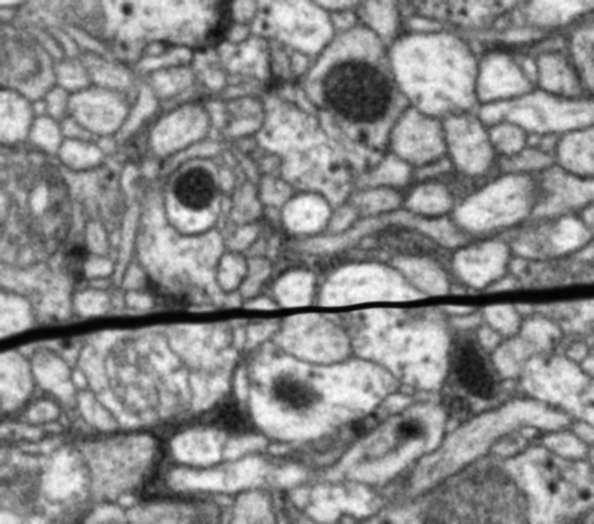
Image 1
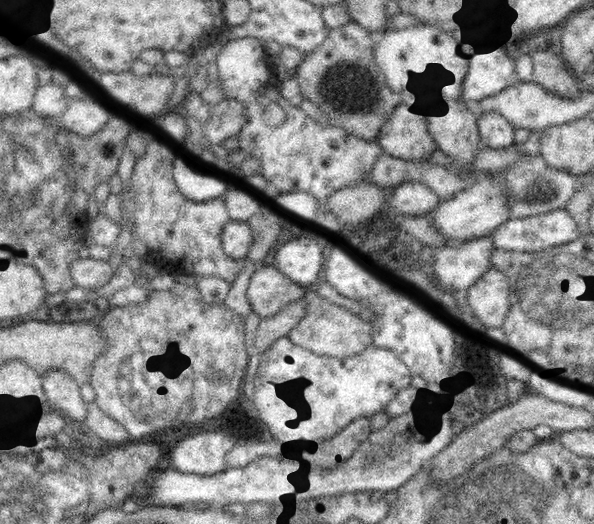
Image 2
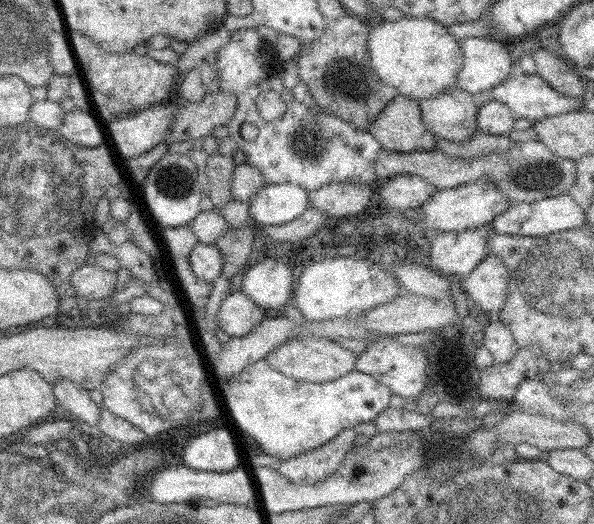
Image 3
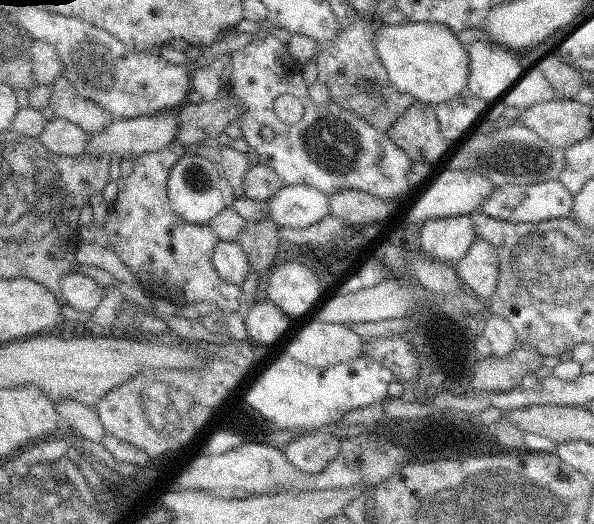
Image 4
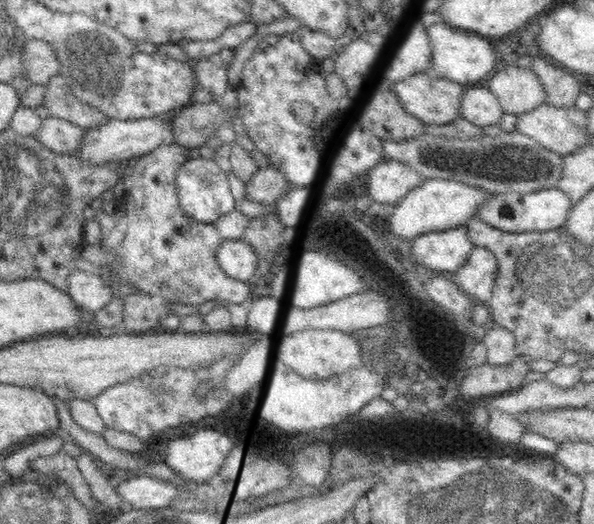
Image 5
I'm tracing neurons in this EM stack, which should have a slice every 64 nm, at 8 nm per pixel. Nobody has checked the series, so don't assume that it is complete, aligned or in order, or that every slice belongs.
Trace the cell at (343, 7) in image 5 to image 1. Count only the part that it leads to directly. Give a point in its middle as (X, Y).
(282, 15)

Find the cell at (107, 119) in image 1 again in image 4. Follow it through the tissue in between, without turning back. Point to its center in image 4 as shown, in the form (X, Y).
(84, 114)

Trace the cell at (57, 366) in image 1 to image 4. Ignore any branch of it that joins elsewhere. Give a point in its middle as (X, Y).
(81, 419)

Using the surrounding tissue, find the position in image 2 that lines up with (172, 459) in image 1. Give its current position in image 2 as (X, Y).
(177, 469)

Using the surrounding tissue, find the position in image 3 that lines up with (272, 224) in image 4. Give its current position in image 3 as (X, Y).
(247, 223)

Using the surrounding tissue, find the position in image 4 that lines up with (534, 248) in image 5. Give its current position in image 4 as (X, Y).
(530, 239)

